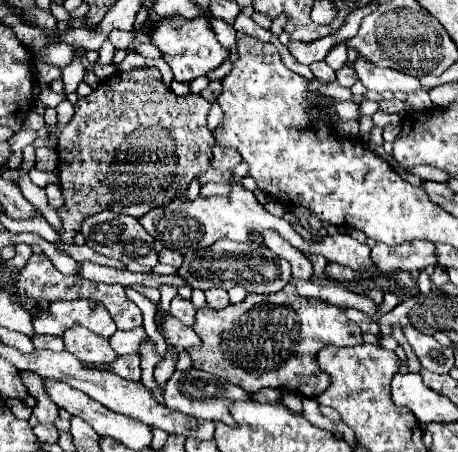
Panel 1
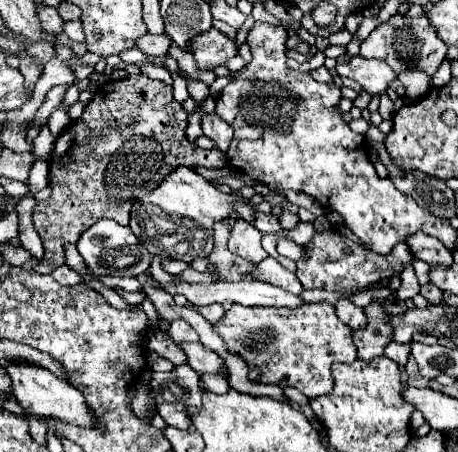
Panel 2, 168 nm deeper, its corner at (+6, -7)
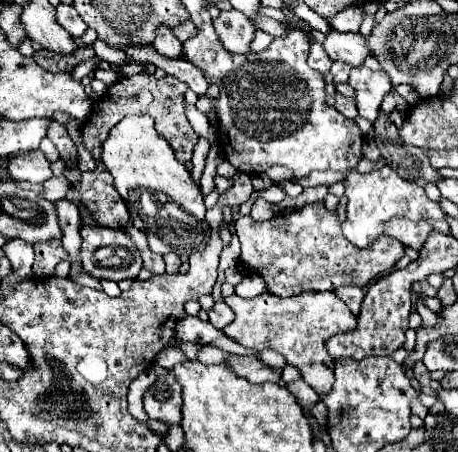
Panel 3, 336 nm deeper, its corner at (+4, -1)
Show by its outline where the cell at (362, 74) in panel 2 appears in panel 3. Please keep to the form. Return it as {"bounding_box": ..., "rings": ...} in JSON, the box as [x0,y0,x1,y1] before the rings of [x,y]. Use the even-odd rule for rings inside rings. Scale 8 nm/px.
{"bounding_box":[323,31,373,67],"rings":[[[331,31],[325,37],[323,47],[333,61],[341,61],[341,63],[347,63],[351,67],[361,67],[363,61],[373,55],[361,33]]]}

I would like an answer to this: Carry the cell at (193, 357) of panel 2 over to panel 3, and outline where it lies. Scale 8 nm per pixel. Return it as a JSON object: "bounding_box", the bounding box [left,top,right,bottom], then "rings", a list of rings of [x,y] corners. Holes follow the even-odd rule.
{"bounding_box":[227,355,281,383],"rings":[[[229,355],[227,367],[231,371],[235,371],[239,377],[245,377],[251,383],[267,383],[267,381],[275,383],[277,379],[281,379],[281,371],[273,371],[263,361],[259,361],[257,357]]]}

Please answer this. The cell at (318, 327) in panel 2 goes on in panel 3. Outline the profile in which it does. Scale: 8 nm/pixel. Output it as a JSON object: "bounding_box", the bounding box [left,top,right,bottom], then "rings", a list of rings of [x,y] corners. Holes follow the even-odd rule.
{"bounding_box":[223,293,357,395],"rings":[[[263,293],[255,299],[243,299],[239,295],[231,295],[225,299],[225,303],[235,313],[233,323],[223,329],[227,337],[255,351],[265,351],[265,349],[279,351],[291,367],[297,367],[301,371],[303,381],[311,385],[319,395],[331,391],[335,381],[333,377],[335,361],[331,361],[325,343],[333,335],[355,329],[357,325],[357,317],[347,309],[347,305],[335,293],[301,293],[297,297],[287,297],[287,299],[269,293]]]}

